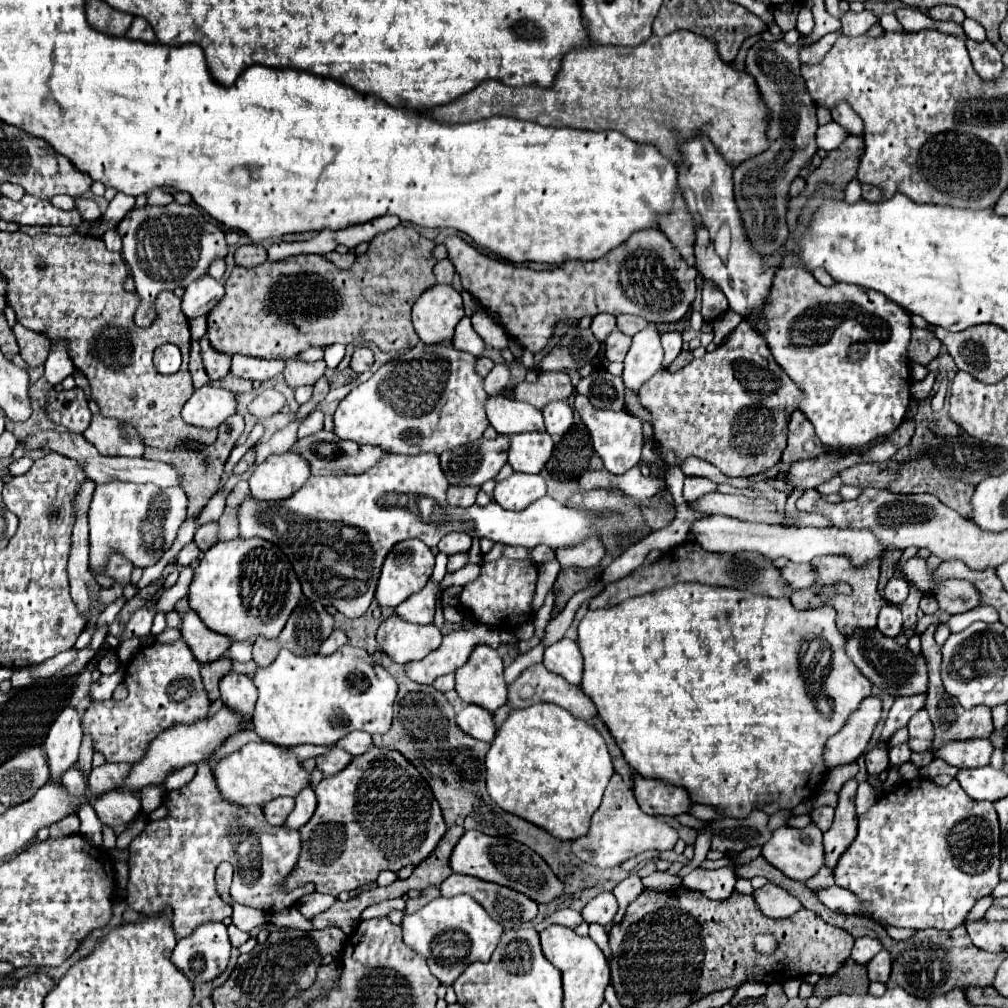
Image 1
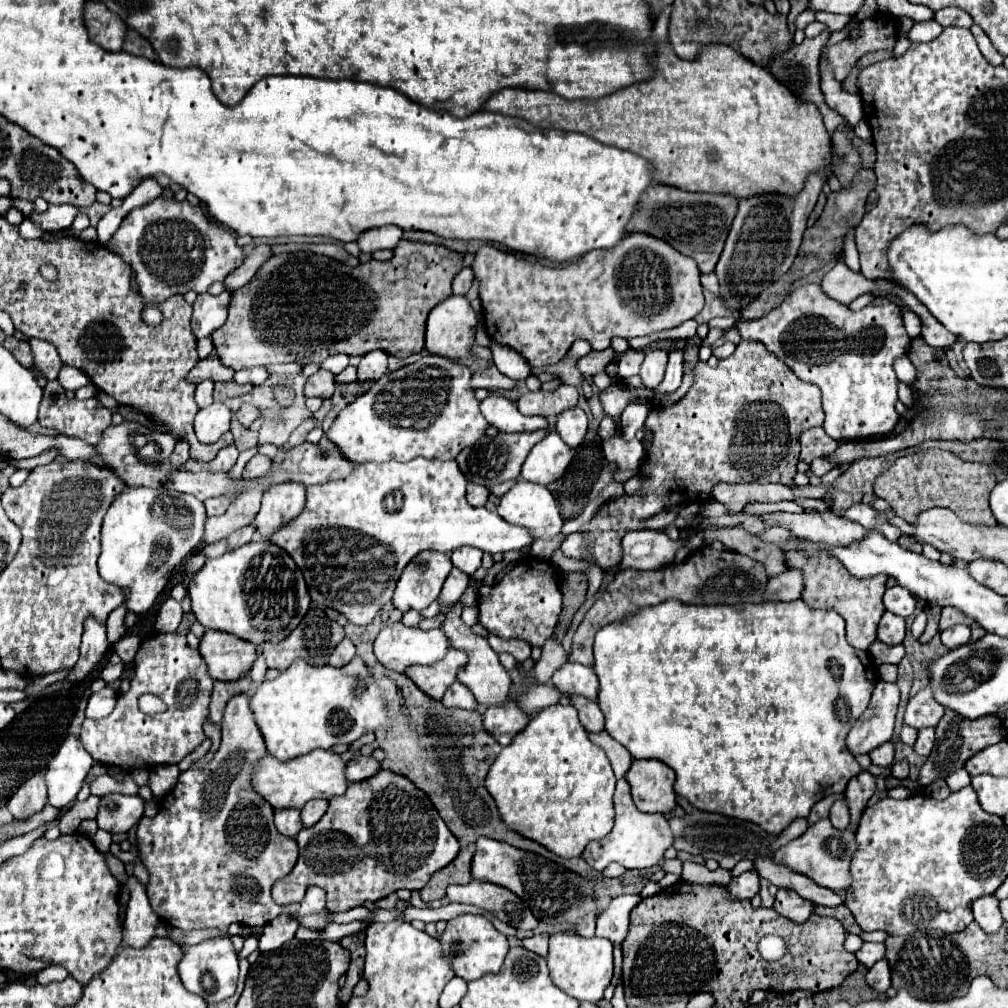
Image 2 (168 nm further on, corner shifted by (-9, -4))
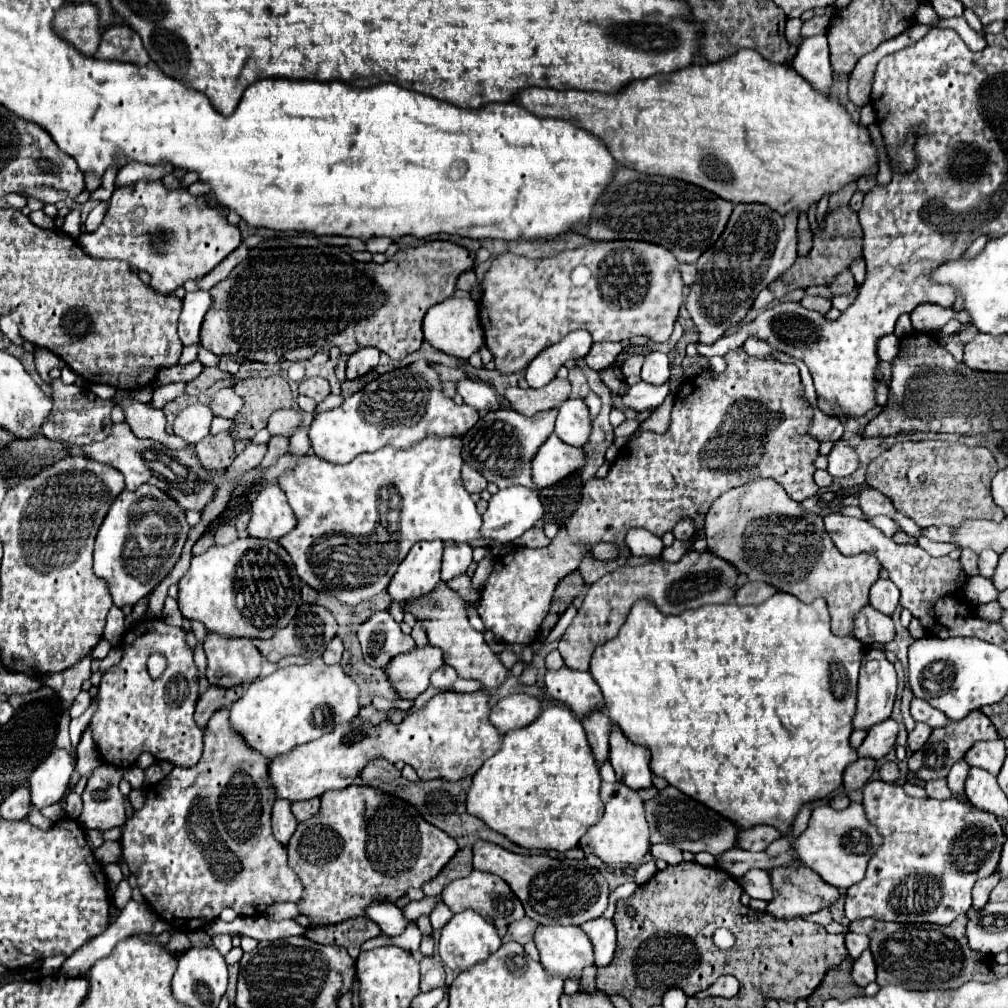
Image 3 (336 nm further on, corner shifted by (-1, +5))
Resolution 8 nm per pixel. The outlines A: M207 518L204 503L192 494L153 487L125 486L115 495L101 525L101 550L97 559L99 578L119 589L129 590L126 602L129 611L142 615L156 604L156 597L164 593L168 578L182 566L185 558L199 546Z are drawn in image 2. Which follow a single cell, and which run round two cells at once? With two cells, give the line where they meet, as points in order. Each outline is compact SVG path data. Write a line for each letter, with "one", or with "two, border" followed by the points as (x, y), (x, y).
A: one

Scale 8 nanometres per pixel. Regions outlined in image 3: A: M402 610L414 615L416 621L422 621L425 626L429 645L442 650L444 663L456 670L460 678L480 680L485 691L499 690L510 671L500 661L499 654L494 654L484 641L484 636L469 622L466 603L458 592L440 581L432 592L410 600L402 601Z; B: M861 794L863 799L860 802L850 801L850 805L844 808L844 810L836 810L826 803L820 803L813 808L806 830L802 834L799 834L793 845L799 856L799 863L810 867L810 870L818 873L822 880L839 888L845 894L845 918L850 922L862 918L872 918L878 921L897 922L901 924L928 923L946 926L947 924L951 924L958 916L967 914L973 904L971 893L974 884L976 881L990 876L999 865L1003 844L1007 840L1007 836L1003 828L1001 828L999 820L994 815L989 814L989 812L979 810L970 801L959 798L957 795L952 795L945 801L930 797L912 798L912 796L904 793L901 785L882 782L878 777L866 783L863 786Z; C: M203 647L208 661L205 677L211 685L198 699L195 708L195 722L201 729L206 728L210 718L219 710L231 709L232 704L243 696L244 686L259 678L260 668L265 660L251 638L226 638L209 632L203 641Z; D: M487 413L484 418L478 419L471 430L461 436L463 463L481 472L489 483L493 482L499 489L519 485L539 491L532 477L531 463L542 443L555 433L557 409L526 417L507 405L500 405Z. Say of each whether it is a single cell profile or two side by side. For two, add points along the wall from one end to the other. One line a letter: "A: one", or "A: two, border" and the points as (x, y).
A: one
B: two, border (859, 802), (865, 816), (880, 834), (882, 842), (867, 863), (862, 879), (842, 892)
C: two, border (211, 685), (231, 687), (241, 684), (243, 686)
D: one

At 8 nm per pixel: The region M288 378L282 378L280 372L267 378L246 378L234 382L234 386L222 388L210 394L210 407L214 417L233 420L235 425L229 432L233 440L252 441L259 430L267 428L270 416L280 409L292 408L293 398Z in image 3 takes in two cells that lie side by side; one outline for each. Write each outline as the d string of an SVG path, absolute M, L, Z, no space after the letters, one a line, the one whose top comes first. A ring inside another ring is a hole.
M280 372L267 378L246 378L238 380L232 386L238 397L243 398L241 410L234 416L235 425L230 427L229 432L233 440L252 441L259 430L267 428L270 416L280 409L292 408L293 398L288 378L282 378Z
M232 387L222 388L210 394L210 407L214 417L222 417L233 420L234 416L238 414L243 405L243 398L238 397Z

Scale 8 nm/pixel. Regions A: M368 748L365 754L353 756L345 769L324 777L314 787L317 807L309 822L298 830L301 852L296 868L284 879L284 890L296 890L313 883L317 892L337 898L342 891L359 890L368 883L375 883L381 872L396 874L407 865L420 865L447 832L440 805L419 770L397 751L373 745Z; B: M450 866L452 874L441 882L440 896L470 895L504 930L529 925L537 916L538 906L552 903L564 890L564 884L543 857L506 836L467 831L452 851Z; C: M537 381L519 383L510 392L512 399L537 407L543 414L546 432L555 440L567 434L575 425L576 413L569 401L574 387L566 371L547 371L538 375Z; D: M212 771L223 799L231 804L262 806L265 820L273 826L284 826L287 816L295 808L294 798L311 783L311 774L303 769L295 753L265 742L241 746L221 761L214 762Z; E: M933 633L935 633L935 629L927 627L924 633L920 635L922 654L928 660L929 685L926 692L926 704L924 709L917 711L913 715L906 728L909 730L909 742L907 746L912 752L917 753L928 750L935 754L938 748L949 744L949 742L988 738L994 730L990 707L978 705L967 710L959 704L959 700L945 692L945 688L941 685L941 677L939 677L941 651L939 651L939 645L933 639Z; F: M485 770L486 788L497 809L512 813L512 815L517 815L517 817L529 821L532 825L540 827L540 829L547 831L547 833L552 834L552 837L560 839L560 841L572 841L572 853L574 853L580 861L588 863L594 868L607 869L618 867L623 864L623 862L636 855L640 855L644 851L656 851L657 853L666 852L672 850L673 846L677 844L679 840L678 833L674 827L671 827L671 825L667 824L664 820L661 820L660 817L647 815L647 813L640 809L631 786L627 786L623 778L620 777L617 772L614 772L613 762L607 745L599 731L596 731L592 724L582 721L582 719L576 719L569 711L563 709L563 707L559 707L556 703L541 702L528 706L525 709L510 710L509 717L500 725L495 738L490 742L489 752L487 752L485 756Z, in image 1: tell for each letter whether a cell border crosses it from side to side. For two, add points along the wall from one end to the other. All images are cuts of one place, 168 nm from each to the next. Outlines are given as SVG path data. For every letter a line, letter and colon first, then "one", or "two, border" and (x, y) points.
A: one
B: two, border (452, 872), (469, 874), (513, 888), (524, 893), (538, 905)
C: two, border (568, 401), (551, 401), (540, 410)
D: two, border (293, 798), (285, 795), (277, 796), (268, 800), (262, 806)
E: two, border (924, 708), (933, 730), (932, 740), (928, 749)
F: two, border (613, 771), (603, 791), (600, 804), (590, 819), (588, 830), (572, 842)

